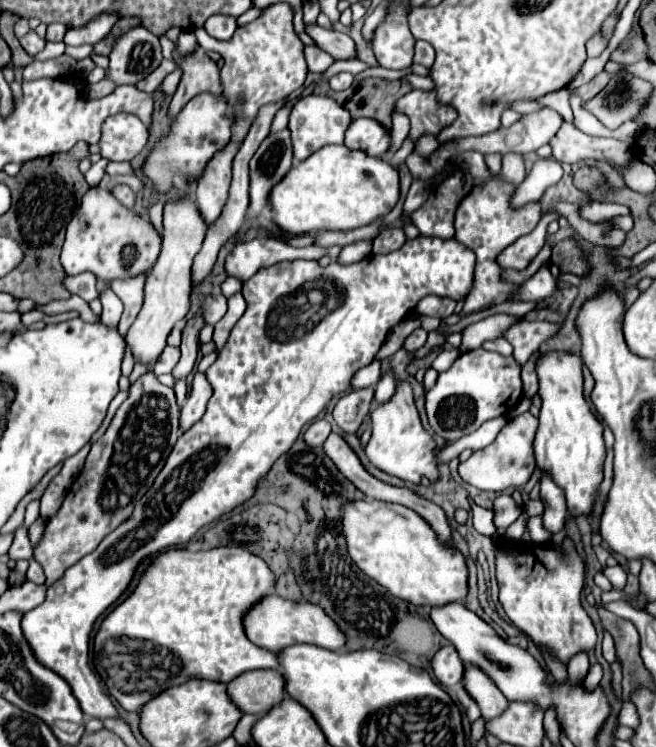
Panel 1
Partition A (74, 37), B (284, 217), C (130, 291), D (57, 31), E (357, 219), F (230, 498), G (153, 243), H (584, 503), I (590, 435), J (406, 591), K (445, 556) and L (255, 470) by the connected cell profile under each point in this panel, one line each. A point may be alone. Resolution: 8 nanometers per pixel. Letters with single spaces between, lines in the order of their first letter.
A
B E
C
D
F L
G
H I
J K

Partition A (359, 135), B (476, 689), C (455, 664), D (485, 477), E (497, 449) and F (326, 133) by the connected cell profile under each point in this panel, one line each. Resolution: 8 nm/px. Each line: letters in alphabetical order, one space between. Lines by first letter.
A
B
C
D E
F

